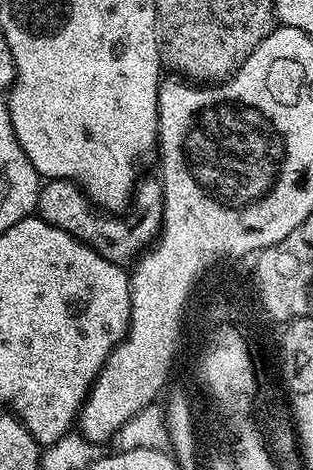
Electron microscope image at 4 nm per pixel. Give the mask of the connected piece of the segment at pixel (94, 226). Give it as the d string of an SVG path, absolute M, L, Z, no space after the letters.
M143 175L124 214L111 214L92 203L82 188L73 180L46 180L38 189L38 219L72 234L84 242L96 254L108 258L113 264L129 265L157 241L164 218L164 194L162 182L157 175Z

